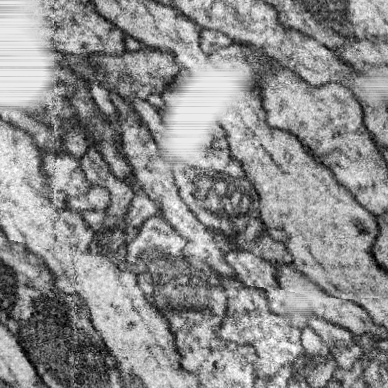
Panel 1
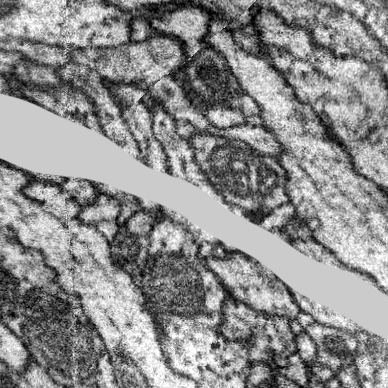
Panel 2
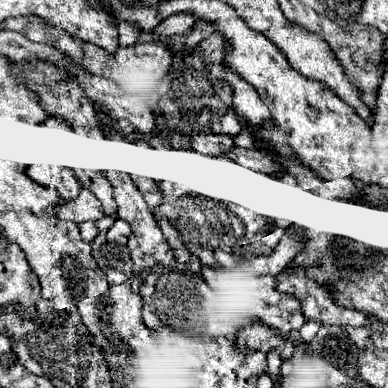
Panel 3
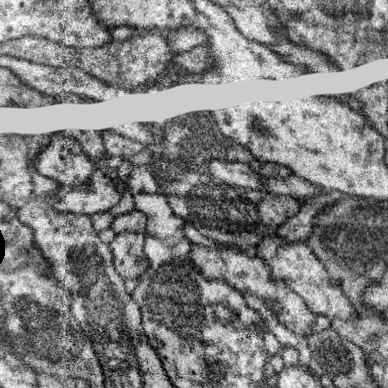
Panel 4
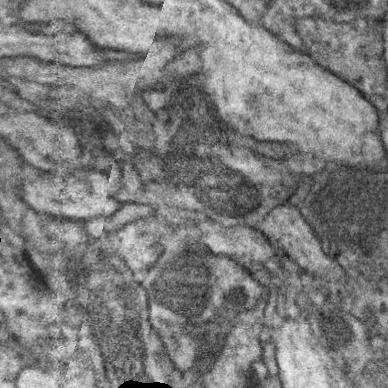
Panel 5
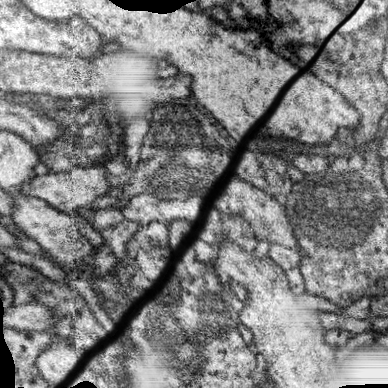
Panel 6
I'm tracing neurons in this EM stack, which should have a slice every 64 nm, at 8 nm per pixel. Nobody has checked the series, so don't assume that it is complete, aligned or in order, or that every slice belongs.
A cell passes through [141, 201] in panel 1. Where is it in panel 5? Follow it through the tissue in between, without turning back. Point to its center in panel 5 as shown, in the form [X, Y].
[129, 213]

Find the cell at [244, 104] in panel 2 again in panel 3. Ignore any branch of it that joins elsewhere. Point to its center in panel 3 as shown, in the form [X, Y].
[230, 124]

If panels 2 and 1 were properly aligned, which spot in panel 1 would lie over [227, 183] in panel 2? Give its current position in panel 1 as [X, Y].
[203, 207]

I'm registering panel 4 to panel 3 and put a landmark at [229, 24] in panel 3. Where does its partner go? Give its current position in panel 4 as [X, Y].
[232, 36]

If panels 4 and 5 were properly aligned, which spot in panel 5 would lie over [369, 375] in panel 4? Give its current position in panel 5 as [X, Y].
[369, 350]

